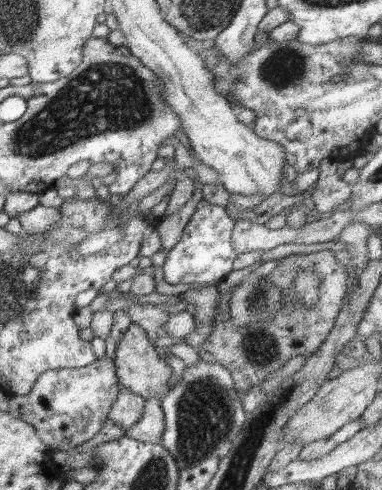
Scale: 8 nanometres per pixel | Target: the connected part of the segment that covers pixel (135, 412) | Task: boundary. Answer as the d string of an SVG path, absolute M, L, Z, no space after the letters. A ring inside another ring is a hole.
M127 387L120 388L119 395L117 395L117 399L109 411L108 418L121 425L123 430L127 432L127 429L141 418L144 406L145 399L141 395L133 393Z

